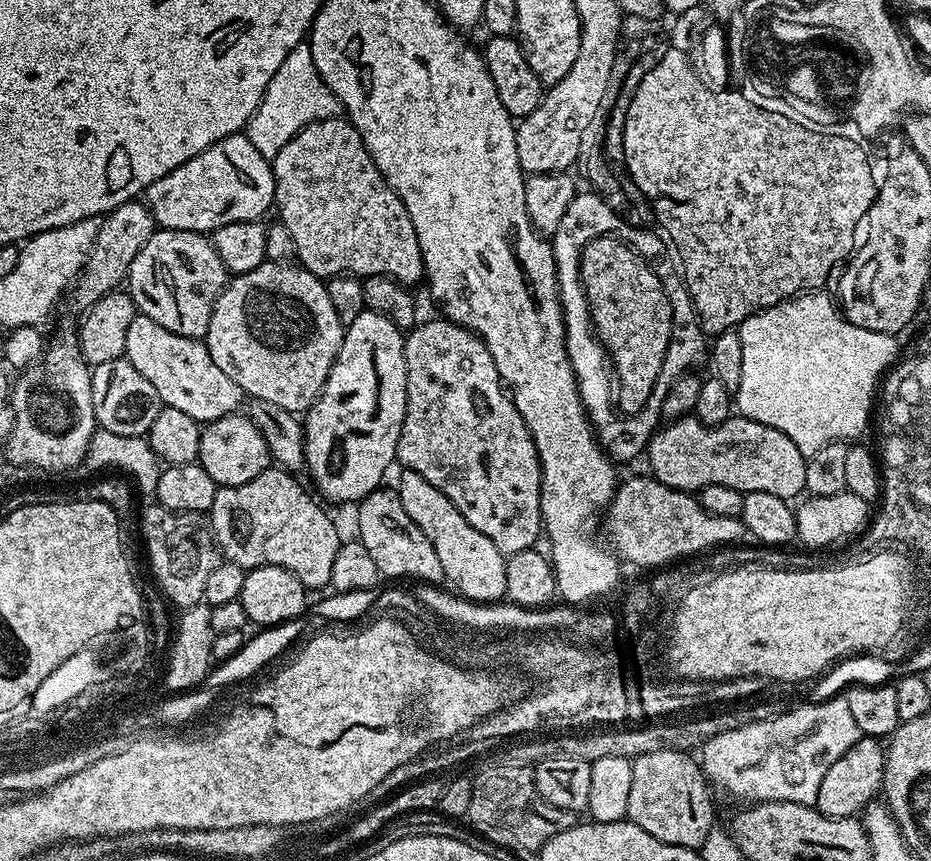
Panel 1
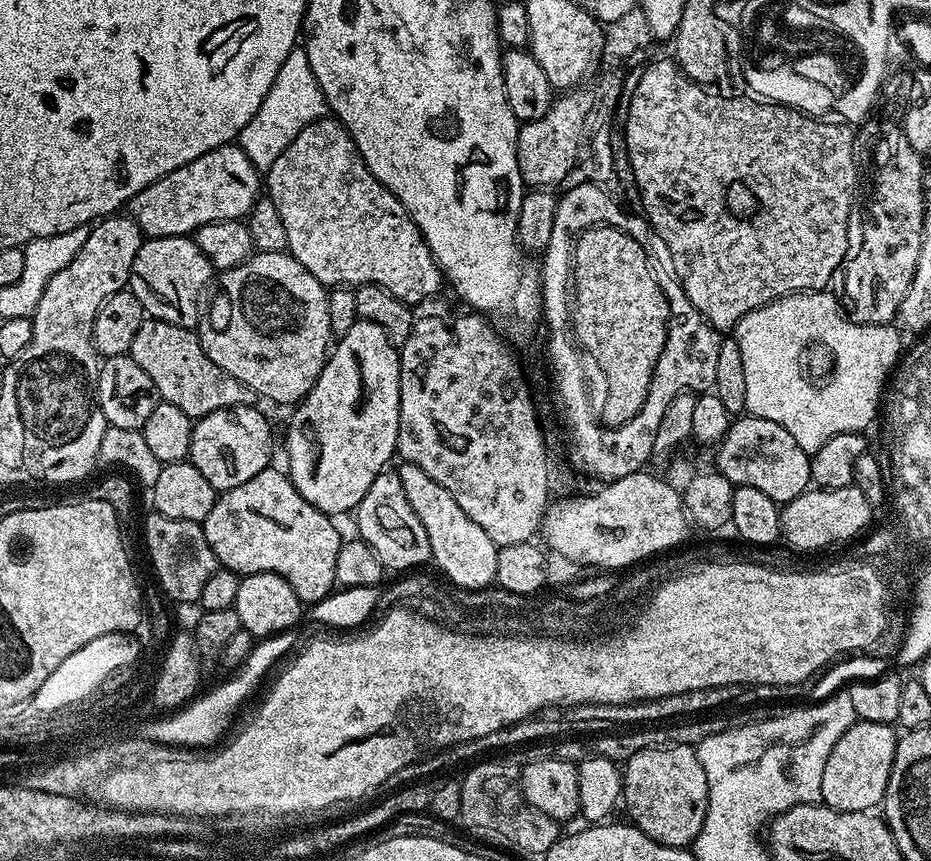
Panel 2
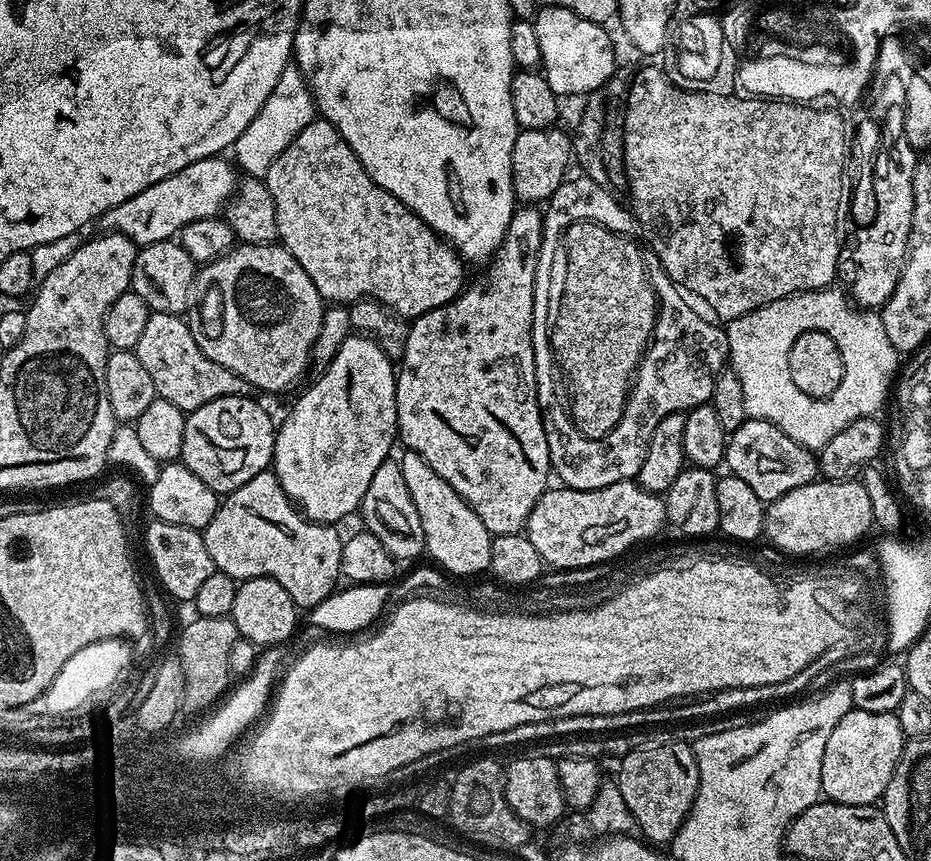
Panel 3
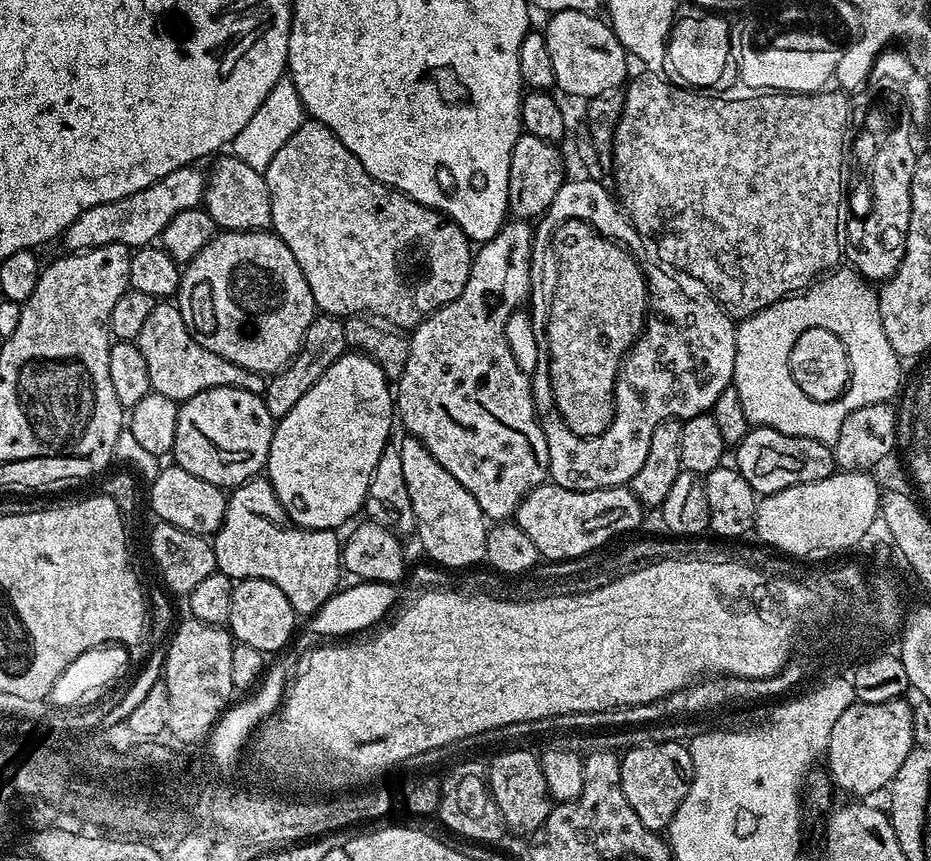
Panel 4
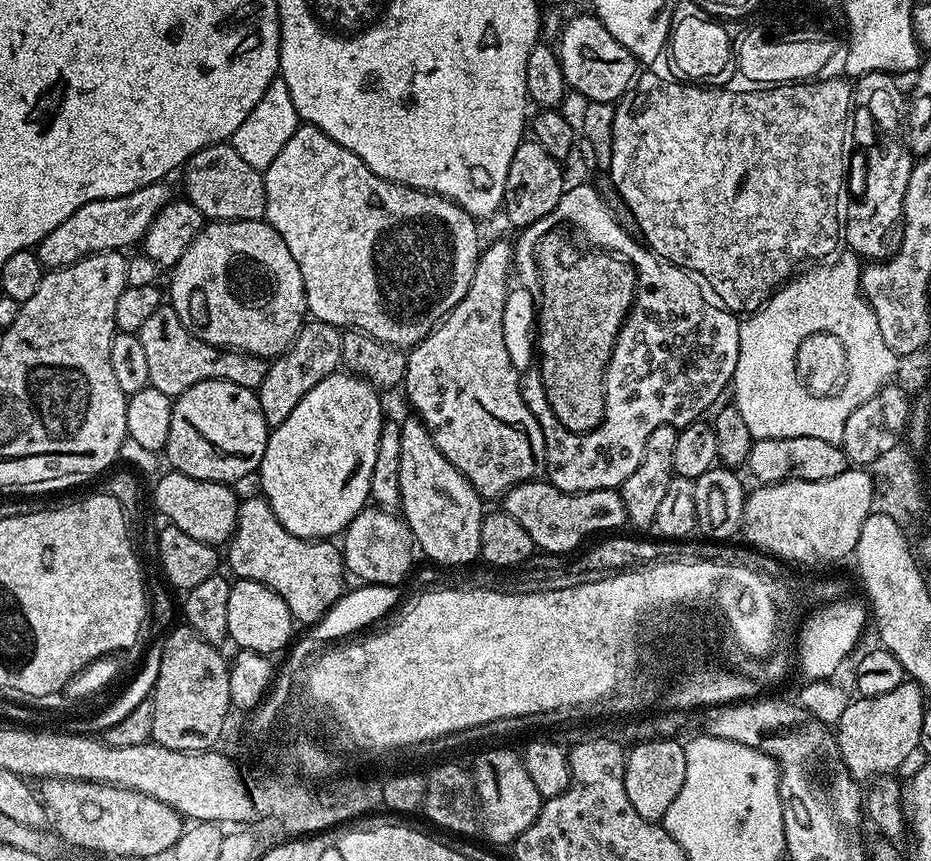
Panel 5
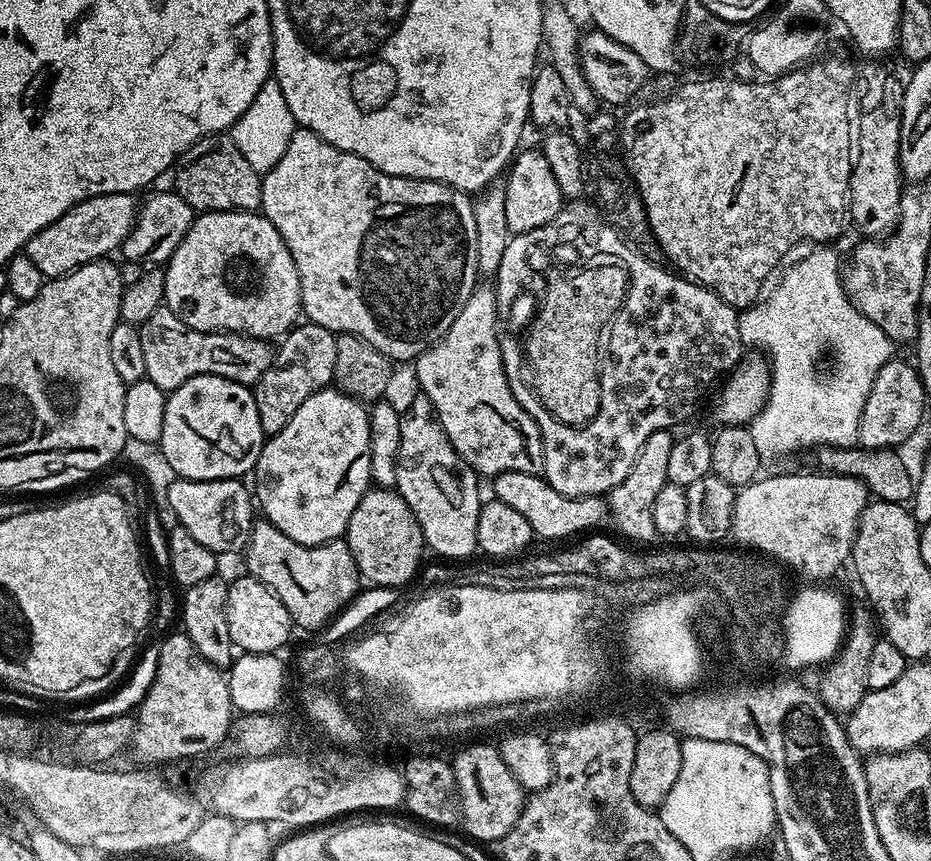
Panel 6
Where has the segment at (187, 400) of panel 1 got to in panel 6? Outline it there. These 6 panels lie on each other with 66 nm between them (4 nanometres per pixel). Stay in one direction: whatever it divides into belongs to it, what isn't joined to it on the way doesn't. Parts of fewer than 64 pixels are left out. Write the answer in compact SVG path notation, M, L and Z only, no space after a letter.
M162 306L146 318L144 324L139 325L140 337L142 338L142 350L146 357L146 378L154 382L165 394L173 392L182 382L186 382L195 376L221 376L230 378L239 384L249 386L255 385L257 380L266 374L266 370L272 364L274 348L267 340L259 340L253 336L241 336L238 332L203 332L194 330L186 326L176 315L171 312L167 306Z

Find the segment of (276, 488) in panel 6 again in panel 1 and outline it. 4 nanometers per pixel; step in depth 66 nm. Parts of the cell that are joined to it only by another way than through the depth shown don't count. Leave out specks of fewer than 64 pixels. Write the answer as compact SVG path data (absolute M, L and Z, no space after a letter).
M366 310L346 325L338 358L326 378L324 388L302 420L306 472L316 483L315 491L340 504L359 502L385 483L384 475L396 460L398 438L406 418L405 333L390 318Z

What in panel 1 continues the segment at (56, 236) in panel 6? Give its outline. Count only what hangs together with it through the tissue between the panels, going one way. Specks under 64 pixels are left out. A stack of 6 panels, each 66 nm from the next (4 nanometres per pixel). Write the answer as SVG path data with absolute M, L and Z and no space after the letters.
M237 134L211 144L202 154L190 158L170 174L158 178L158 182L146 189L147 196L146 207L160 228L211 234L218 226L230 226L230 222L260 220L263 212L273 207L276 187L270 161L258 154L258 150L254 150L254 142L250 142L247 135Z

